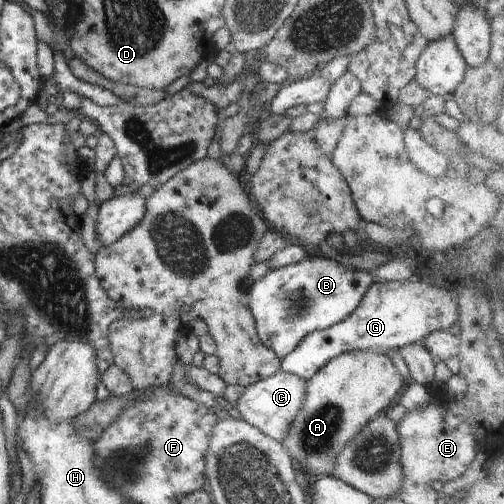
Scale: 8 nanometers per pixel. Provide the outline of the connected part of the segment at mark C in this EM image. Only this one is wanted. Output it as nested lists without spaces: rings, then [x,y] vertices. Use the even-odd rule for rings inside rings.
[[[279,370],[274,376],[247,386],[238,400],[237,408],[244,421],[282,444],[296,414],[302,410],[304,398],[306,398],[306,380],[296,374],[288,374],[288,372]]]

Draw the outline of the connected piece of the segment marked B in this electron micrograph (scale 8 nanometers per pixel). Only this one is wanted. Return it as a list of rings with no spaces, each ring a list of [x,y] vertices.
[[[320,256],[270,271],[250,286],[245,302],[255,318],[258,338],[266,348],[283,359],[312,332],[326,330],[348,318],[376,283],[370,270],[358,270]]]

